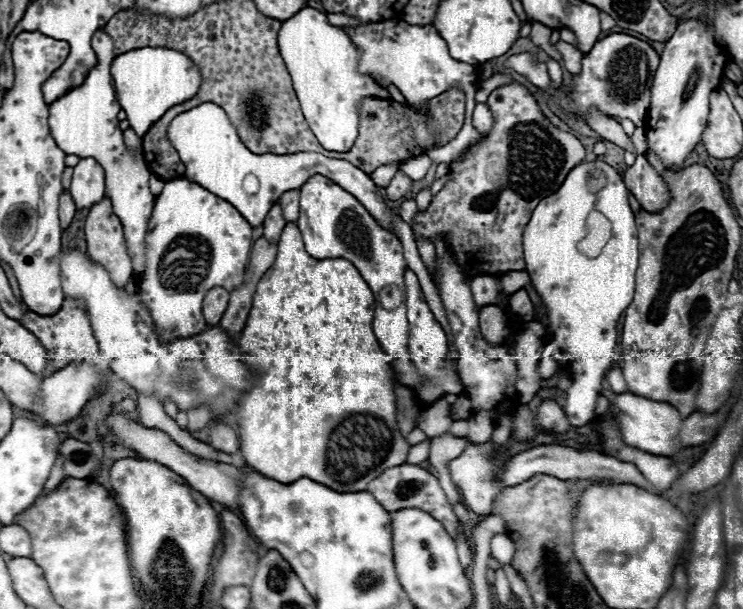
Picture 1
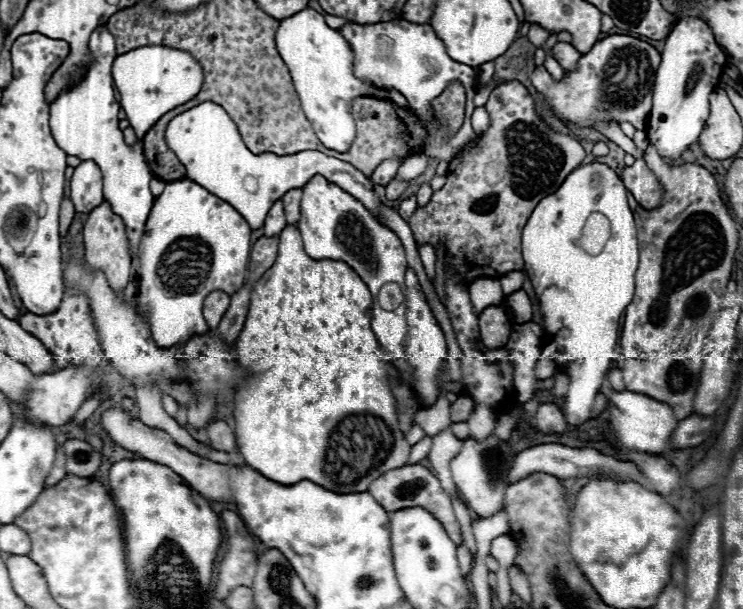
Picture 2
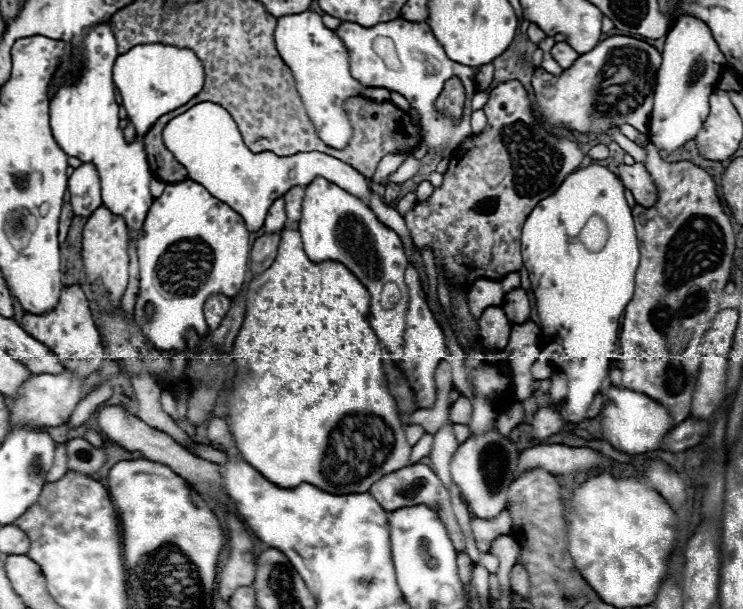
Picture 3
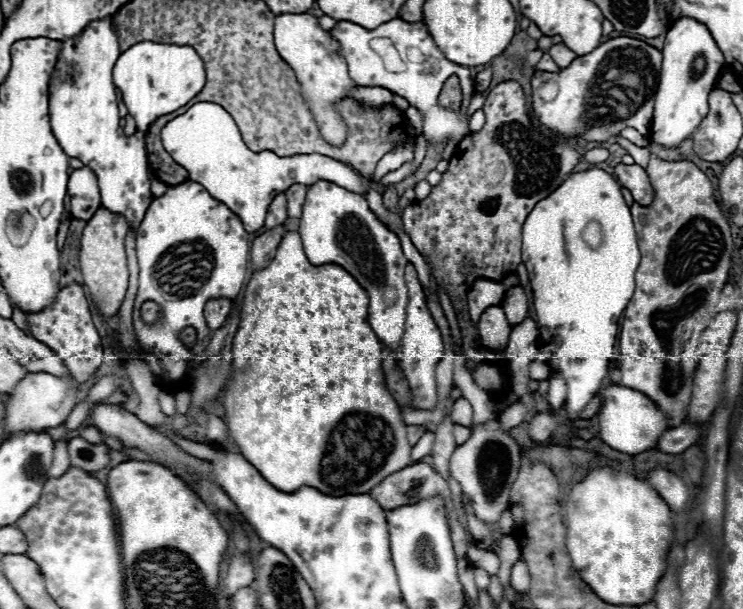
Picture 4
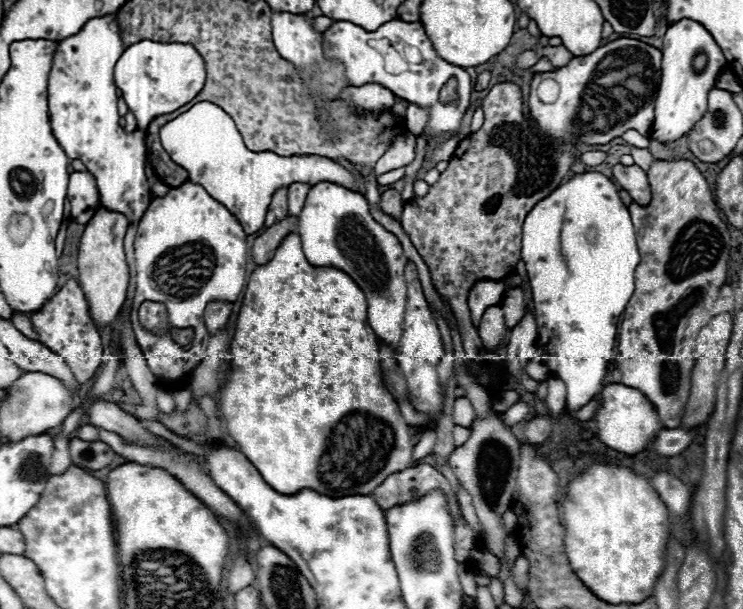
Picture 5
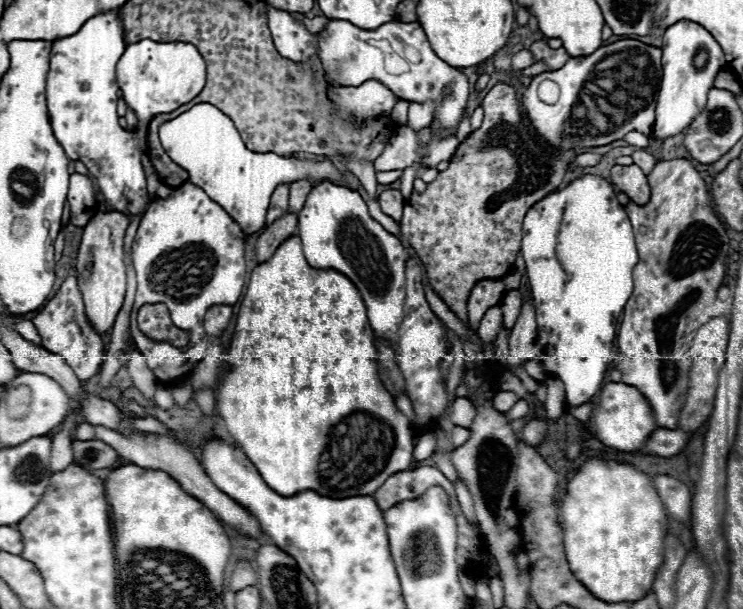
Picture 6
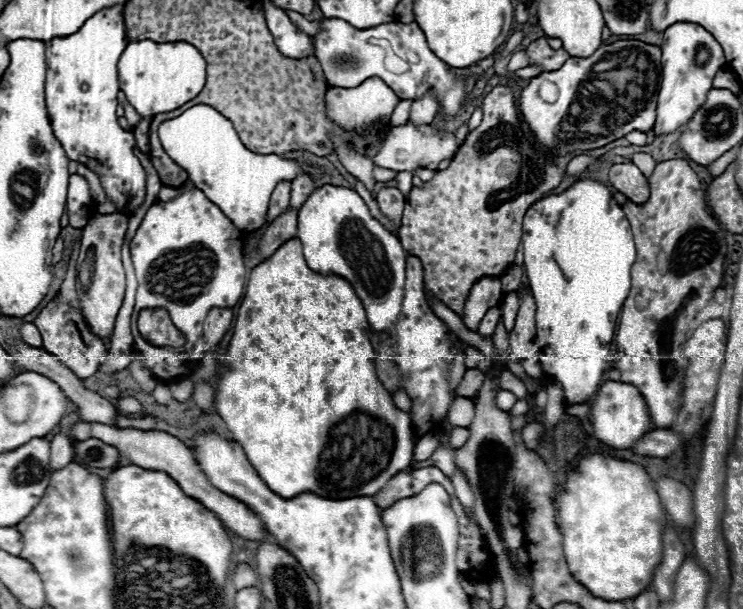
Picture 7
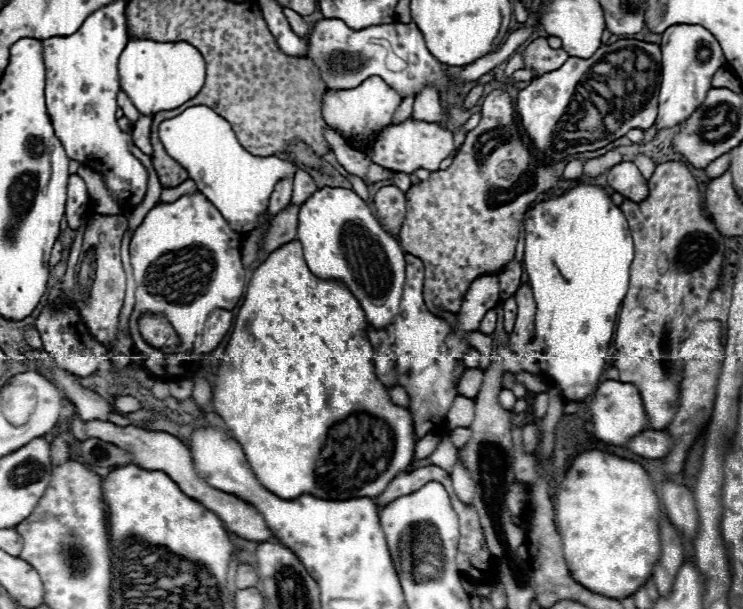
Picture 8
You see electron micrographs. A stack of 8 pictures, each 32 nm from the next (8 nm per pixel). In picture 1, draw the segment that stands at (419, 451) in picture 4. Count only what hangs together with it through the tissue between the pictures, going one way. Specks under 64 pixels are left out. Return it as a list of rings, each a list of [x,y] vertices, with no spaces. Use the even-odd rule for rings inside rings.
[[[424,440],[420,444],[414,444],[410,446],[410,452],[408,452],[408,464],[420,464],[424,460],[428,460],[428,452],[430,452],[430,440]]]

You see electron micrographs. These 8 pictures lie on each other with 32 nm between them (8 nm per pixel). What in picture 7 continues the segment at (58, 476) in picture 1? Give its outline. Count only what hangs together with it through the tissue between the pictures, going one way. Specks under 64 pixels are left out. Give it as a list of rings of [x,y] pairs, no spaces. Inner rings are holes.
[[[60,432],[52,438],[52,456],[50,456],[50,466],[54,470],[64,468],[66,464],[72,462],[72,444],[68,440],[68,434]]]

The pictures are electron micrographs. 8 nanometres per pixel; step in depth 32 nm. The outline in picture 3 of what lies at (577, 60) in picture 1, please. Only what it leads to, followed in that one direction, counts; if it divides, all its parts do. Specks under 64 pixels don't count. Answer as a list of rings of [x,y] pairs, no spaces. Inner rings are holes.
[[[558,42],[558,44],[552,48],[552,58],[554,58],[562,68],[570,68],[570,66],[576,62],[578,56],[580,56],[580,54],[578,54],[574,48],[570,48],[566,42]]]

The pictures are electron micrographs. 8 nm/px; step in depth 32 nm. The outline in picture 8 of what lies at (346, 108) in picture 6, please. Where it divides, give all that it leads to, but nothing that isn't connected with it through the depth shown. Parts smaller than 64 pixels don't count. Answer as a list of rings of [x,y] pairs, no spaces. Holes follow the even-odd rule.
[[[372,76],[364,80],[358,88],[328,90],[322,100],[322,112],[324,112],[324,120],[340,134],[366,140],[372,134],[380,134],[380,130],[392,124],[392,116],[400,106],[400,100],[402,98],[396,94],[396,90],[392,90],[380,76]]]

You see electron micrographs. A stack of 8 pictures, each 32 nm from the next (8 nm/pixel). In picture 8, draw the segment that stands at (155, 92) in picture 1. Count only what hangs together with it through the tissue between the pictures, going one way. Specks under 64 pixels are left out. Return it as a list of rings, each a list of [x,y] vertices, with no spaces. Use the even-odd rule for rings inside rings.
[[[130,40],[118,62],[120,88],[142,116],[174,110],[192,100],[204,86],[206,62],[190,44],[158,44],[154,40]]]

